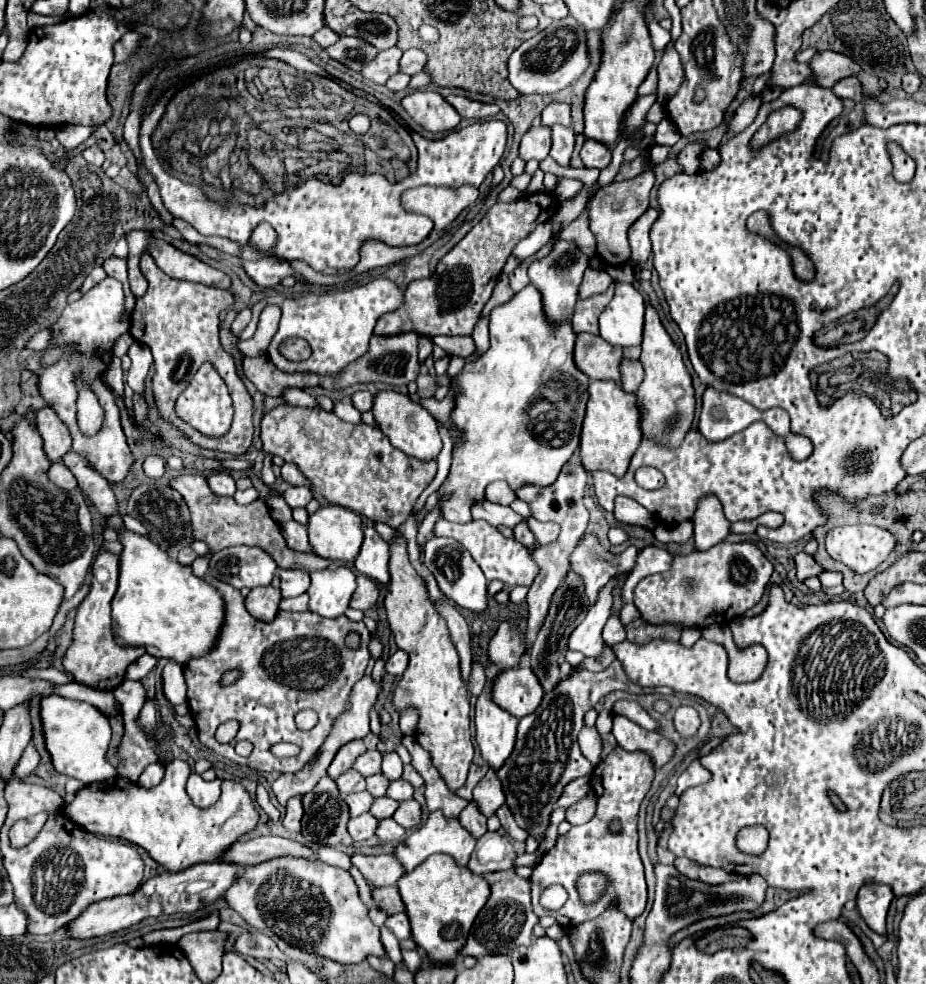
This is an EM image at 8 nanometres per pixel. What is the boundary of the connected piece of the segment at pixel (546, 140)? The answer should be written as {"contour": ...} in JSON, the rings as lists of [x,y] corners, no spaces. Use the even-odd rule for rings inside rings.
{"contour":[[[533,126],[521,140],[519,156],[523,160],[543,160],[551,150],[551,128]]]}

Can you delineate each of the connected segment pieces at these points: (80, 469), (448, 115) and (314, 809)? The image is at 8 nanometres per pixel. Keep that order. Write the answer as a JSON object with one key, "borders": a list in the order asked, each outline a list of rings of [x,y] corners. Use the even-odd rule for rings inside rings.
{"borders":[[[[69,452],[65,458],[63,458],[63,464],[75,474],[75,478],[79,480],[79,490],[83,496],[87,496],[93,506],[103,514],[103,516],[115,516],[119,514],[117,510],[117,500],[115,500],[115,494],[109,486],[109,482],[93,472],[85,460],[81,460],[81,456],[77,456],[75,452]]],[[[415,90],[401,100],[409,116],[429,132],[451,130],[461,122],[461,116],[439,92]]],[[[321,778],[319,784],[303,796],[305,816],[301,820],[301,834],[309,844],[323,846],[351,846],[347,832],[349,808],[339,794],[335,780]]]]}

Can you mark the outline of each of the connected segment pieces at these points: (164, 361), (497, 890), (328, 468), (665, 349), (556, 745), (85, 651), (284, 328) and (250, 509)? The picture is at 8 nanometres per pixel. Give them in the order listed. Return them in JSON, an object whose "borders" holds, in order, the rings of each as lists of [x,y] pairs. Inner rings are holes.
{"borders":[[[[145,248],[139,266],[141,266],[143,276],[149,282],[149,288],[135,302],[129,332],[137,342],[149,346],[155,356],[155,374],[151,378],[151,384],[153,384],[155,406],[157,406],[161,418],[165,422],[173,424],[175,428],[179,428],[181,434],[185,438],[189,438],[199,448],[231,452],[231,454],[245,454],[247,448],[251,446],[251,440],[253,440],[255,406],[253,406],[251,394],[247,392],[245,382],[239,376],[239,368],[237,368],[233,356],[223,350],[221,340],[219,340],[219,322],[221,322],[219,316],[221,316],[223,308],[233,306],[233,302],[235,302],[233,294],[229,290],[221,290],[221,288],[213,288],[213,286],[205,286],[205,284],[197,284],[197,282],[175,280],[175,278],[167,276],[155,264],[153,256],[149,254],[149,248]],[[205,360],[211,362],[219,370],[221,378],[227,382],[231,398],[233,398],[233,406],[235,406],[233,426],[223,438],[201,436],[197,430],[189,428],[189,424],[183,424],[175,414],[177,394],[185,390],[189,378],[197,372],[197,368]]],[[[515,870],[491,872],[485,874],[485,880],[491,886],[491,896],[485,908],[479,912],[465,946],[461,948],[461,956],[483,956],[475,952],[487,954],[509,954],[517,946],[529,946],[533,942],[533,928],[539,922],[531,908],[531,884],[527,878],[517,876]]],[[[281,404],[273,410],[269,410],[261,420],[261,440],[263,450],[275,456],[281,456],[285,462],[295,464],[303,476],[331,502],[345,506],[357,514],[365,514],[367,518],[375,522],[385,522],[393,528],[403,524],[415,504],[415,500],[421,496],[421,492],[431,484],[431,480],[437,474],[435,462],[421,462],[417,458],[405,456],[401,450],[393,448],[389,438],[369,424],[349,424],[339,420],[333,412],[325,412],[321,408],[299,408],[291,404]]],[[[645,304],[645,330],[643,330],[643,354],[641,362],[645,368],[645,380],[637,390],[637,400],[641,408],[641,428],[643,436],[653,436],[667,446],[679,446],[685,438],[685,432],[691,428],[695,398],[691,374],[683,364],[679,348],[673,344],[671,336],[663,328],[657,310],[651,304]],[[673,420],[671,426],[667,422]]],[[[615,660],[607,670],[603,672],[589,672],[589,670],[577,670],[575,674],[567,676],[563,682],[555,686],[553,692],[547,692],[537,706],[537,710],[529,716],[523,716],[519,720],[517,728],[517,742],[515,748],[505,760],[505,764],[497,770],[497,776],[503,784],[503,792],[507,796],[507,806],[511,808],[517,824],[525,828],[529,834],[533,834],[537,840],[541,840],[543,832],[549,826],[549,816],[555,802],[559,800],[563,788],[567,782],[575,780],[577,776],[589,776],[593,772],[593,764],[581,754],[577,744],[577,734],[585,726],[583,716],[587,710],[591,710],[601,696],[613,692],[613,690],[625,690],[627,694],[671,694],[671,688],[643,688],[629,680],[619,660]]],[[[101,546],[99,554],[93,562],[91,590],[77,608],[73,646],[67,650],[67,654],[63,658],[65,672],[69,672],[77,682],[99,688],[99,690],[113,690],[117,686],[117,682],[121,684],[127,666],[133,664],[141,654],[145,654],[145,648],[119,646],[113,638],[111,600],[113,600],[113,594],[117,590],[117,580],[119,580],[119,556]]],[[[377,278],[365,286],[347,290],[347,292],[335,292],[335,294],[309,294],[297,300],[287,300],[281,294],[277,296],[267,296],[259,302],[255,302],[253,308],[253,320],[249,326],[243,330],[241,338],[251,338],[257,330],[259,314],[267,304],[277,304],[281,309],[281,319],[278,330],[273,336],[271,346],[267,348],[267,358],[283,372],[311,372],[319,376],[335,376],[341,372],[347,364],[353,360],[365,356],[368,351],[369,341],[373,334],[377,321],[387,312],[395,312],[403,304],[403,290],[385,278]],[[305,328],[305,330],[303,330]],[[291,336],[301,336],[311,344],[311,358],[303,362],[289,362],[285,360],[279,352],[277,346]]],[[[181,474],[169,482],[187,502],[191,512],[191,526],[195,540],[203,540],[209,546],[209,554],[229,548],[229,546],[259,546],[281,566],[281,568],[295,568],[295,570],[323,570],[329,566],[329,562],[315,554],[301,554],[295,550],[289,550],[285,544],[285,538],[281,534],[279,524],[271,518],[269,508],[265,508],[263,500],[255,500],[249,506],[239,506],[233,498],[217,496],[207,488],[207,482],[201,474]]]]}

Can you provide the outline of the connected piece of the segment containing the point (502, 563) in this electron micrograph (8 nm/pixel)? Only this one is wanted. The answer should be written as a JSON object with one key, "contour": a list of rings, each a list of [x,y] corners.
{"contour":[[[439,518],[435,522],[433,534],[435,536],[451,536],[457,542],[461,542],[471,552],[473,560],[477,560],[477,564],[485,572],[487,580],[501,580],[501,582],[505,582],[505,586],[511,588],[511,586],[517,586],[517,584],[529,586],[535,580],[535,576],[537,576],[537,564],[533,562],[529,550],[525,546],[517,544],[517,540],[513,540],[513,538],[505,538],[491,524],[485,524],[481,520],[473,520],[469,524],[453,524],[449,520]]]}

